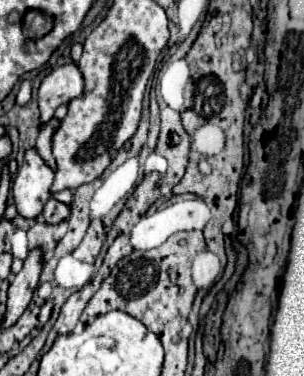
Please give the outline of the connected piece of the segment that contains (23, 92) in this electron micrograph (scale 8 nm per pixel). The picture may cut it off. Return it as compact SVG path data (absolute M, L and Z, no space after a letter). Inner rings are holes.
M23 80L20 84L19 91L16 96L16 103L24 105L30 101L32 97L32 85L29 80Z

